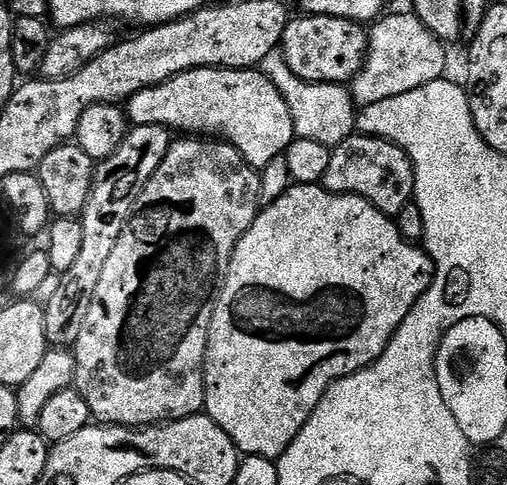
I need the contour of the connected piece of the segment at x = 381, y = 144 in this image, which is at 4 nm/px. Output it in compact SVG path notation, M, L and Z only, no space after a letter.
M353 132L351 136L331 148L330 167L326 167L323 186L329 193L354 195L369 201L378 211L395 218L402 207L414 197L414 167L412 160L394 143L384 137L368 137Z

